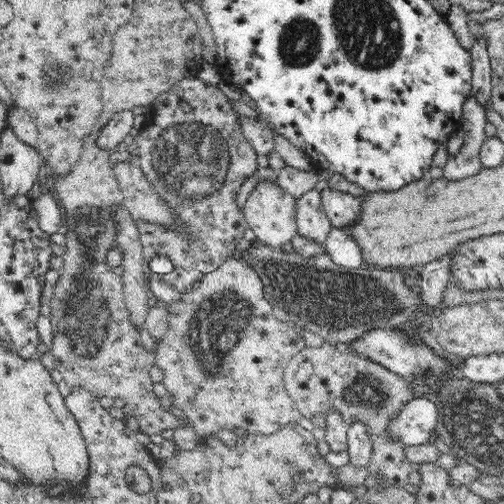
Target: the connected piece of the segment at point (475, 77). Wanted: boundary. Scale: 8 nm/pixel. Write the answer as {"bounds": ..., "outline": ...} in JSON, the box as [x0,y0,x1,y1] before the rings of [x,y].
{"bounds":[470,39,492,105],"outline":[[[473,39],[470,53],[472,59],[471,94],[475,96],[480,105],[484,105],[491,100],[492,90],[492,85],[490,85],[492,65],[490,65],[490,57],[486,51],[486,41]]]}

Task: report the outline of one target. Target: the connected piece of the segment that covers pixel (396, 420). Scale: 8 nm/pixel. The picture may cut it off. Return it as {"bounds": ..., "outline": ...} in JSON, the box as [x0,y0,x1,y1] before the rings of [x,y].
{"bounds":[387,394,438,446],"outline":[[[427,394],[407,402],[387,426],[393,438],[404,445],[417,446],[434,441],[438,419],[438,403]]]}

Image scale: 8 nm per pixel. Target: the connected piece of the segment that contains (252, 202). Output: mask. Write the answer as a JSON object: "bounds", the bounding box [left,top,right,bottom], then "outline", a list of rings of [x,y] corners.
{"bounds":[243,181,298,248],"outline":[[[268,181],[259,182],[252,190],[243,206],[243,215],[247,225],[254,231],[255,238],[272,248],[280,248],[298,235],[295,219],[297,200],[280,185]]]}

